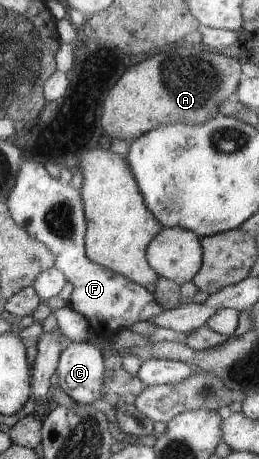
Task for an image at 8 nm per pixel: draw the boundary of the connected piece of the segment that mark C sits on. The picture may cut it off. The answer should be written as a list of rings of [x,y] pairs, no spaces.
[[[70,341],[59,355],[54,382],[73,400],[75,405],[91,405],[93,400],[101,398],[101,382],[103,382],[103,356],[93,344],[86,341]]]

